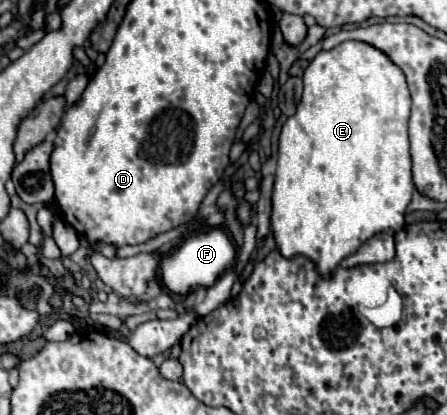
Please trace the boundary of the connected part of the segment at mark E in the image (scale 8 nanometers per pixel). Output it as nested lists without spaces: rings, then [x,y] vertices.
[[[343,41],[341,45],[319,51],[309,67],[303,73],[303,95],[297,105],[297,111],[293,117],[289,117],[281,129],[279,135],[279,159],[277,159],[277,171],[275,171],[275,187],[273,187],[273,211],[271,211],[271,227],[277,241],[279,251],[285,257],[293,255],[305,255],[311,261],[315,261],[321,275],[329,275],[343,257],[349,257],[359,249],[363,241],[373,237],[375,233],[397,233],[405,223],[405,207],[411,201],[411,195],[415,191],[415,183],[411,177],[411,155],[409,155],[409,137],[407,137],[407,123],[409,123],[409,109],[411,109],[411,97],[407,89],[407,81],[403,71],[377,47],[363,43],[363,41]]]

